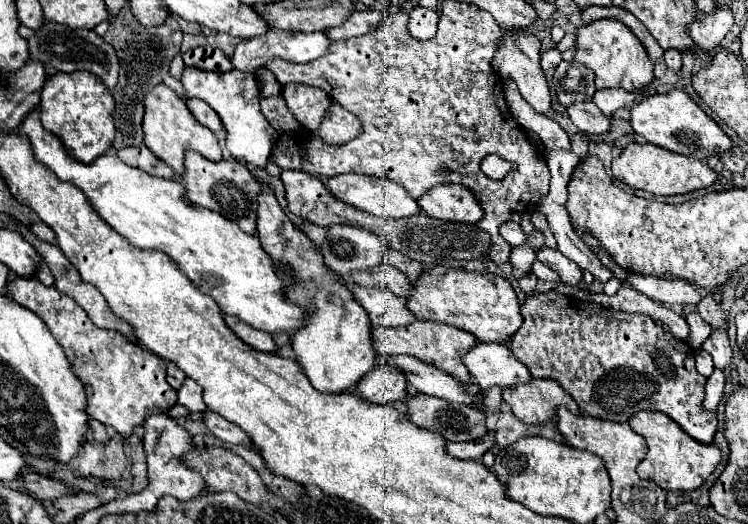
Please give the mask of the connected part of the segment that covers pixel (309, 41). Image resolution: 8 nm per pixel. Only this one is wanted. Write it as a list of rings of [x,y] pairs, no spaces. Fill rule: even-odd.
[[[270,29],[266,35],[240,41],[236,45],[234,55],[230,57],[230,63],[234,65],[236,71],[242,71],[242,73],[254,73],[258,67],[264,67],[272,59],[284,59],[290,63],[308,63],[308,61],[320,59],[320,55],[326,55],[330,43],[332,41],[326,33],[294,33],[294,31]]]

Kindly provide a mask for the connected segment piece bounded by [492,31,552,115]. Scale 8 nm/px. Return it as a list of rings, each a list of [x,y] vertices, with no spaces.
[[[504,31],[504,41],[500,45],[500,49],[496,51],[494,59],[492,59],[492,67],[502,75],[502,77],[512,77],[522,93],[522,97],[532,105],[532,109],[540,115],[546,115],[552,109],[552,97],[550,97],[550,89],[548,89],[548,81],[546,75],[540,67],[540,39],[536,39],[530,31],[518,31],[518,33],[510,33]]]

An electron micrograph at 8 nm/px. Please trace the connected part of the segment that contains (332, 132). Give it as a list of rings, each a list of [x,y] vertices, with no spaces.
[[[336,103],[330,105],[330,109],[318,129],[318,135],[326,143],[334,143],[334,145],[348,143],[350,139],[358,137],[360,133],[362,133],[360,119]]]

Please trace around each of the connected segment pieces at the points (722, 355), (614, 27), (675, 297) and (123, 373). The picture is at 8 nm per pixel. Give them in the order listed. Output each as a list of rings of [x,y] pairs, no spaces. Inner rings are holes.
[[[714,331],[702,343],[702,349],[706,349],[712,355],[716,369],[724,369],[732,363],[732,347],[730,347],[730,341],[728,341],[728,335],[722,333],[722,331]]]
[[[602,19],[590,25],[584,25],[576,33],[576,51],[574,61],[590,67],[596,73],[596,89],[622,87],[630,93],[646,89],[654,79],[654,65],[646,55],[638,37],[616,19]]]
[[[628,273],[626,283],[630,283],[630,287],[636,291],[646,293],[656,303],[690,305],[690,303],[699,303],[701,300],[696,285],[690,285],[682,279],[662,279],[662,277],[654,277],[654,275]]]
[[[14,279],[8,283],[12,299],[22,307],[34,311],[46,327],[52,331],[54,339],[64,349],[72,373],[82,381],[88,407],[86,413],[100,423],[116,429],[122,437],[128,437],[136,425],[160,409],[172,407],[176,403],[176,391],[166,383],[166,361],[154,355],[146,347],[128,341],[118,331],[98,329],[74,299],[62,295],[54,285],[46,287],[42,281],[34,279]]]

